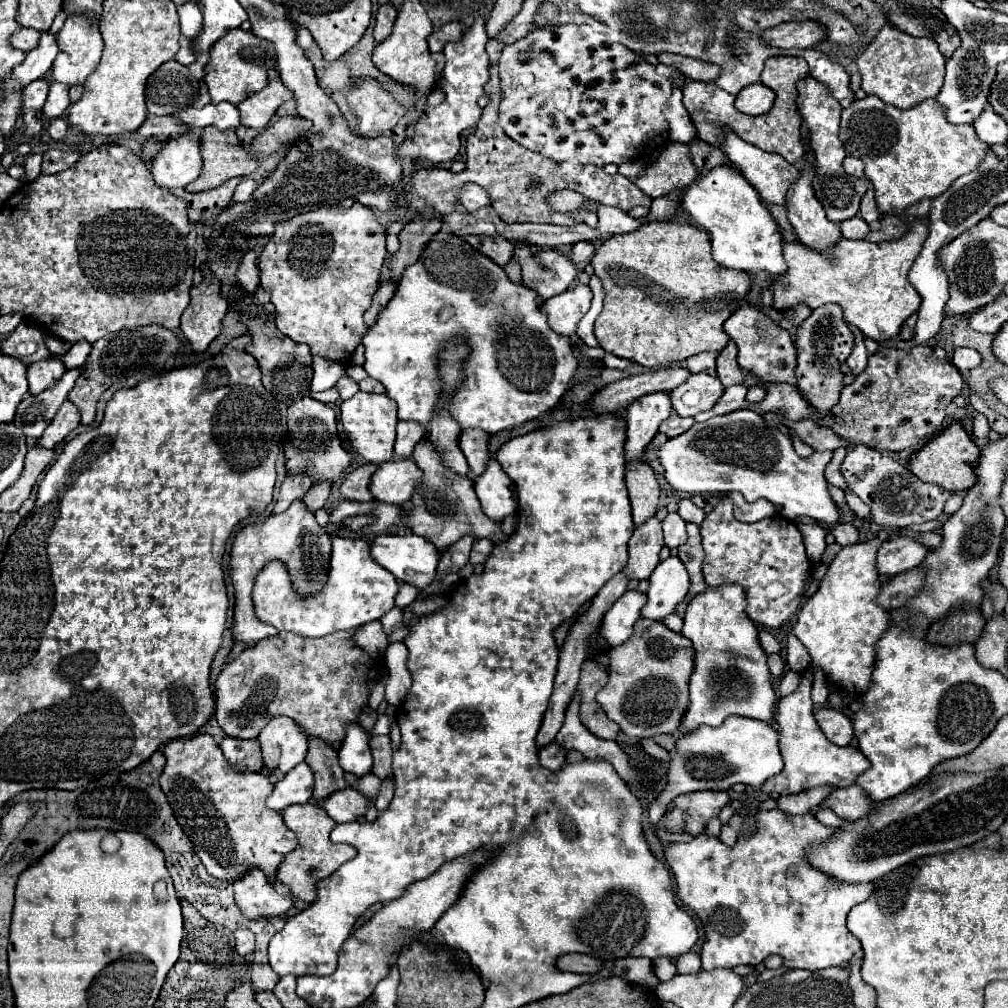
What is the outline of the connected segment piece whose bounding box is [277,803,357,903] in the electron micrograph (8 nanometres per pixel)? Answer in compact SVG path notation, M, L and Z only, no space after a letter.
M315 803L291 805L289 809L285 809L283 821L297 835L299 845L279 865L277 881L281 881L283 885L287 885L297 899L301 899L305 903L313 903L317 899L315 883L321 881L321 879L325 879L325 877L329 877L331 873L335 873L339 869L339 865L343 865L349 859L353 859L357 855L357 849L349 847L349 845L335 845L329 839L329 833L331 833L331 829L337 823L325 813L325 809L321 805L315 805Z

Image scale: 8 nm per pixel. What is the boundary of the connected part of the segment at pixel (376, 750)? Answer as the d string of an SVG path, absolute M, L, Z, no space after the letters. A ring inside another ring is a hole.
M371 735L371 753L375 759L373 765L373 773L379 779L385 779L391 773L391 755L393 755L393 747L391 747L391 737L389 735Z

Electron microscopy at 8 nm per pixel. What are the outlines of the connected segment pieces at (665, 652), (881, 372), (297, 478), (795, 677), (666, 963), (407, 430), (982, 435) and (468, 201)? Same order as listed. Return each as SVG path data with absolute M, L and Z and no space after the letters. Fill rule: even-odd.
M639 619L633 635L609 651L609 683L597 693L607 717L629 737L645 739L659 733L677 733L689 707L689 679L695 665L695 649L681 633L673 633L659 621Z
M881 345L875 355L869 357L863 373L841 391L841 399L829 415L825 415L825 425L837 435L859 445L865 443L879 451L909 451L925 445L941 431L947 417L947 405L963 391L965 381L961 373L951 365L943 347L913 347L909 351Z
M297 473L297 475L289 475L285 477L283 485L281 485L281 491L279 491L279 497L277 497L277 503L273 507L273 513L281 513L285 511L295 499L303 499L305 495L305 489L311 487L311 477L305 475L305 473Z
M787 671L783 677L781 677L781 683L779 683L778 696L785 697L789 693L795 691L795 687L799 685L799 679L801 679L801 673L795 673L795 671Z
M663 957L661 961L653 961L653 969L661 981L669 981L677 973L673 959L667 959L667 957Z
M399 421L397 425L397 439L395 439L395 455L397 457L411 457L415 445L425 437L425 431L421 429L421 425L413 425L413 423L403 423Z
M973 409L973 439L975 439L977 443L983 443L983 441L987 441L989 433L991 433L991 429L989 429L987 417Z
M465 183L465 185L461 187L461 193L459 193L459 203L461 203L465 209L475 211L475 209L479 209L479 207L489 205L489 197L487 197L487 193L485 193L483 187L479 187L479 185L475 185L475 183Z

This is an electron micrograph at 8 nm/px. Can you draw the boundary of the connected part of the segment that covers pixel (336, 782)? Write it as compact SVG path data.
M309 737L305 763L313 769L315 775L313 797L317 801L347 787L347 781L343 779L343 769L337 763L337 751L331 745L327 745L327 741L319 737Z

